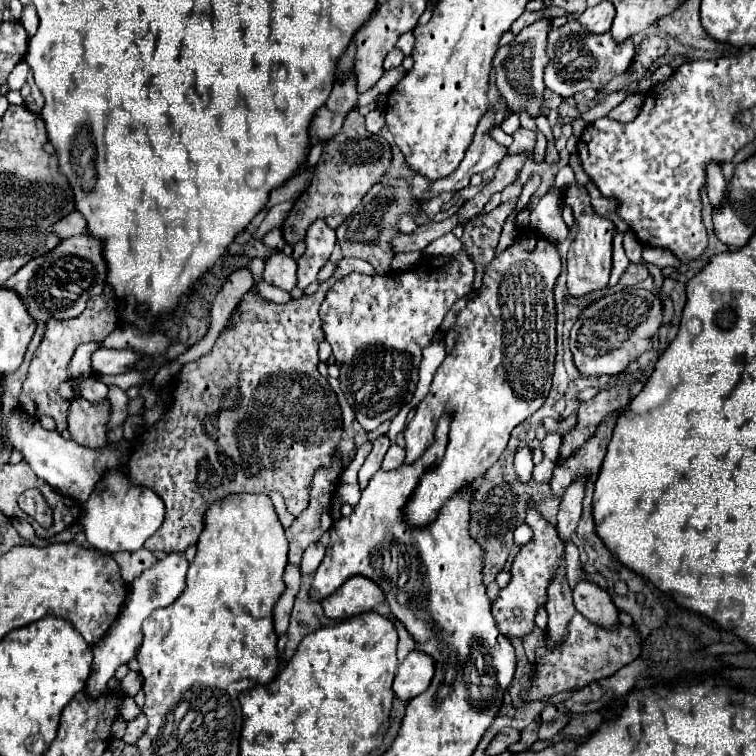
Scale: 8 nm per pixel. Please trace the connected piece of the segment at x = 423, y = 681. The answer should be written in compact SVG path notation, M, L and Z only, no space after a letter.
M413 650L407 654L403 664L397 668L395 680L393 680L393 692L395 698L407 702L415 698L417 694L425 692L429 688L429 682L435 674L433 658L429 654L421 654L419 650Z

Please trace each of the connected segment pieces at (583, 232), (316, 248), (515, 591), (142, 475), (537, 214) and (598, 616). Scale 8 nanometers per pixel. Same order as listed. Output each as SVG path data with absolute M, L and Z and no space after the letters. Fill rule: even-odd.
M573 182L567 190L563 190L563 204L573 210L573 218L577 222L577 234L567 252L567 288L571 296L585 296L593 290L601 290L609 282L611 274L611 240L615 234L615 224L609 218L599 216L591 202L585 186Z
M317 220L309 226L305 236L305 254L297 260L297 288L303 290L311 282L317 280L317 272L329 260L335 246L335 230L331 230L325 222Z
M529 504L527 508L527 524L533 528L535 536L529 544L521 546L513 566L511 566L511 582L507 588L503 588L497 596L497 600L493 602L493 616L497 622L497 628L501 630L501 634L505 634L507 638L523 638L525 634L529 634L535 628L535 610L539 606L545 604L545 592L549 586L549 580L553 578L555 568L559 566L559 560L563 558L565 550L563 550L563 542L557 536L557 530L553 524L549 524L547 520L543 520L543 516Z
M343 258L337 262L335 274L321 282L313 296L293 298L285 304L273 304L253 292L247 292L239 306L233 310L237 320L233 328L221 332L209 354L195 362L187 362L173 390L173 406L163 418L139 436L139 444L129 458L129 480L137 486L151 488L163 500L167 514L163 526L145 542L145 548L153 554L185 552L189 544L195 544L203 530L203 514L209 504L235 492L281 492L287 510L299 516L309 506L309 484L317 468L331 464L333 454L341 440L341 410L335 392L327 380L317 372L319 356L317 346L325 338L319 306L325 292L339 278L351 274L375 274L373 266L365 260Z
M549 190L539 204L531 210L531 226L539 230L549 242L563 242L569 236L569 228L561 218L561 194L557 190Z
M579 580L573 588L573 600L575 600L575 608L591 622L601 624L605 628L613 628L613 624L617 622L617 608L613 606L609 594L605 590L601 590L597 584L587 582L587 580Z

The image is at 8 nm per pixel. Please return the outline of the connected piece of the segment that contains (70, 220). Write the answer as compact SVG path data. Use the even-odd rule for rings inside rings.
M73 212L67 218L63 218L61 222L57 222L53 226L53 232L59 234L61 238L71 238L77 234L83 234L87 230L87 220L83 222L83 214L81 212Z

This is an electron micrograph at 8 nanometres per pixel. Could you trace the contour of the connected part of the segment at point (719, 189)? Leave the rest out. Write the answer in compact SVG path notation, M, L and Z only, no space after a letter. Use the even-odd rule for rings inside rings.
M711 162L711 164L707 164L707 168L705 168L705 190L707 190L707 194L709 194L709 202L711 202L711 206L719 206L721 204L721 200L723 200L723 194L725 194L725 186L727 186L727 182L725 182L725 178L723 178L723 174L721 174L721 168L719 168L719 164L715 164L715 162Z

